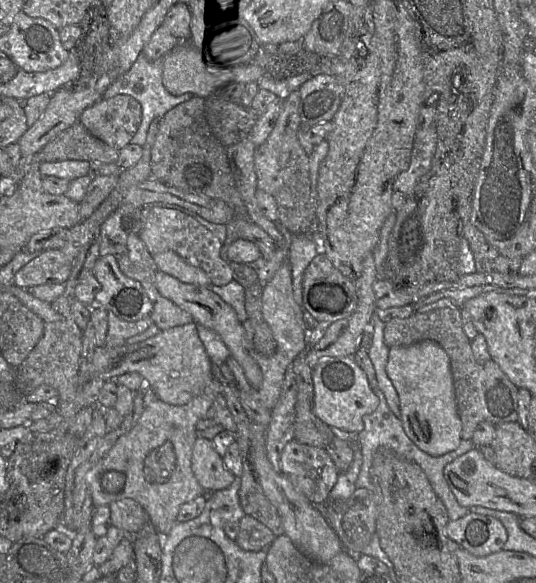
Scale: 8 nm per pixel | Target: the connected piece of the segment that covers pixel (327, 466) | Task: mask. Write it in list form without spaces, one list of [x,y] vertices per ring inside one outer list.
[[[295,439],[284,447],[281,471],[313,505],[328,501],[340,474],[325,448],[301,444]]]

